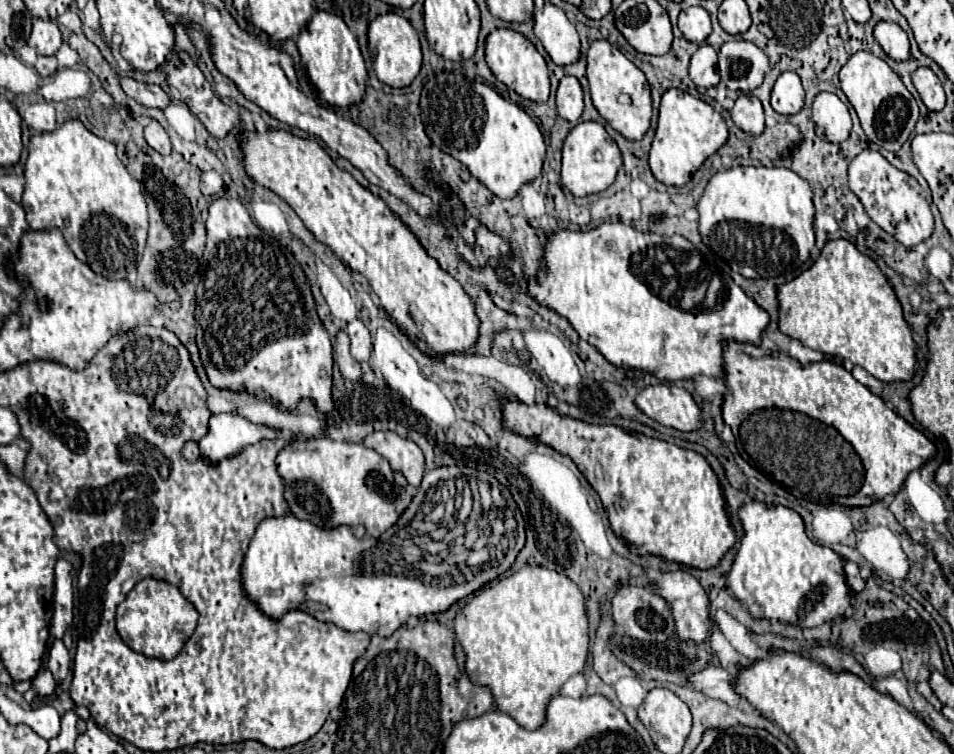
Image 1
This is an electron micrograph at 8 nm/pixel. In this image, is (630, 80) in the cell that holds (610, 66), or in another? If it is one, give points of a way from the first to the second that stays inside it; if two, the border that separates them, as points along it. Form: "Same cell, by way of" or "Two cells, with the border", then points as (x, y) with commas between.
Same cell, by way of (629, 80)

